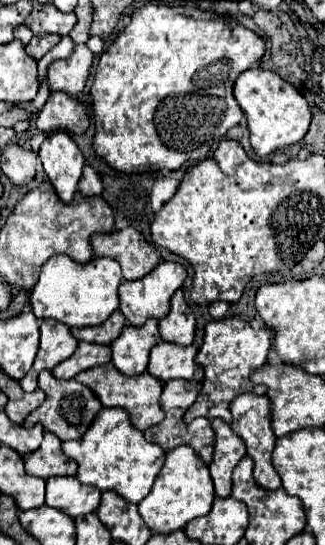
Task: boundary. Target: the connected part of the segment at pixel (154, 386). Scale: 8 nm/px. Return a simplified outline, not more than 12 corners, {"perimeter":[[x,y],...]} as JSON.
{"perimeter":[[111,363],[75,377],[103,407],[121,407],[139,429],[163,421],[163,385]]}

